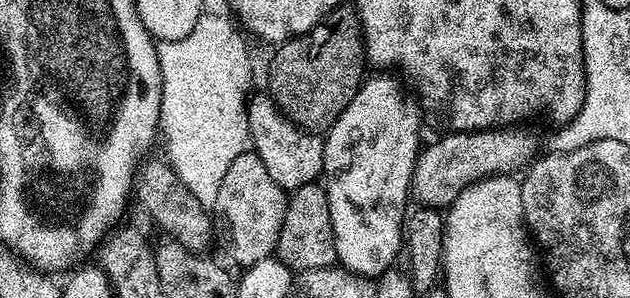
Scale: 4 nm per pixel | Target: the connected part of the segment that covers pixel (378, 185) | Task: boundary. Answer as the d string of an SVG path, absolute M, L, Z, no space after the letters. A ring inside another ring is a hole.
M375 74L379 76L368 75L360 84L353 102L345 106L345 110L333 122L333 126L327 133L323 142L323 175L329 198L329 218L333 222L333 242L335 243L335 258L342 267L348 268L350 272L355 272L359 276L369 276L378 278L383 272L393 268L395 259L400 259L401 249L404 247L403 230L405 227L405 213L409 208L409 197L411 196L411 175L415 169L415 160L421 151L419 144L419 120L421 121L421 109L410 95L403 93L403 88L397 81L391 77L391 74Z

